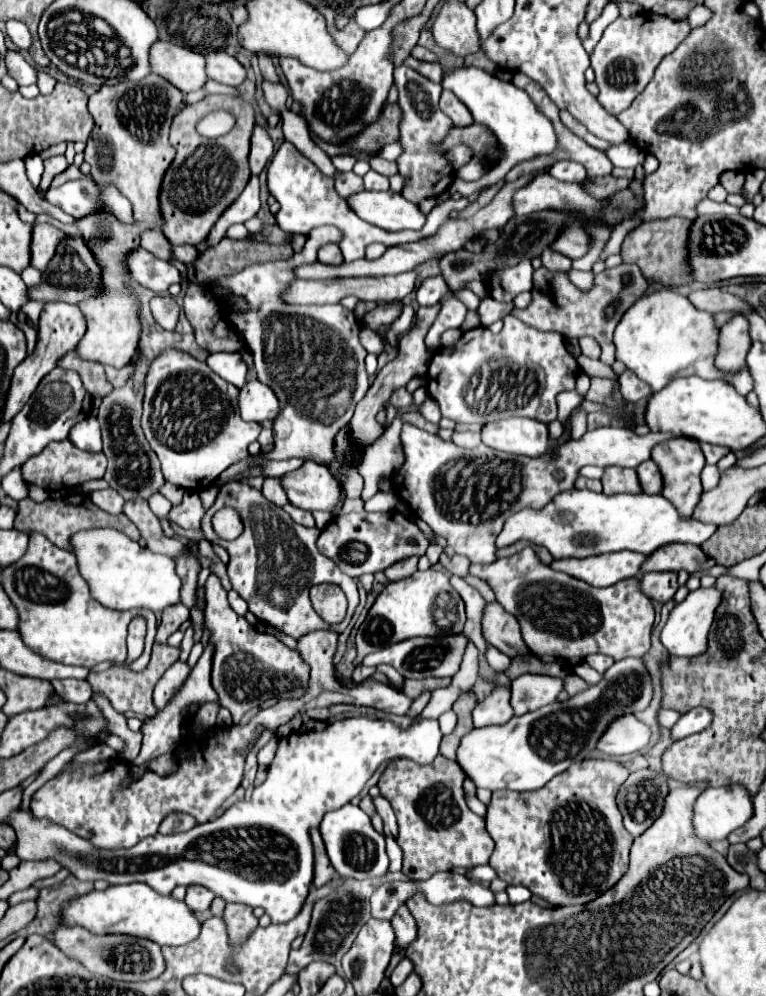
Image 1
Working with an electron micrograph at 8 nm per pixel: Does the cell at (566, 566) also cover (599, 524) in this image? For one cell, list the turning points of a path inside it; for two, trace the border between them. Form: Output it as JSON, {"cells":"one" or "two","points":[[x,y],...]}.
{"cells":"two","points":[[555,560],[567,558],[593,557],[594,555],[617,553],[618,551],[625,550],[637,551],[638,553],[647,556]]}

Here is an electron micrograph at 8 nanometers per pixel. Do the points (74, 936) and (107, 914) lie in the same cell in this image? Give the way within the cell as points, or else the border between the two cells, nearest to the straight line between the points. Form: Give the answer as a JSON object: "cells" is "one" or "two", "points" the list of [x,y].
{"cells":"two","points":[[62,921],[66,925],[84,927],[84,929],[88,929],[93,934],[133,935],[142,939],[149,939],[161,946]]}

